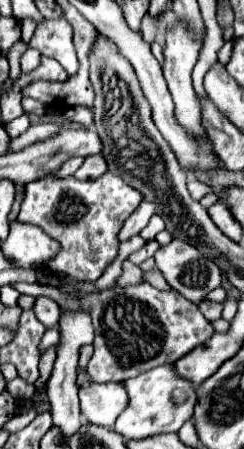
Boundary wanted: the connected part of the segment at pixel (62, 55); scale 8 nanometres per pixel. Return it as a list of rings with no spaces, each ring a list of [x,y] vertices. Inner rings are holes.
[[[64,18],[44,19],[35,30],[35,49],[44,56],[54,57],[70,76],[80,66],[72,36],[72,26]]]

